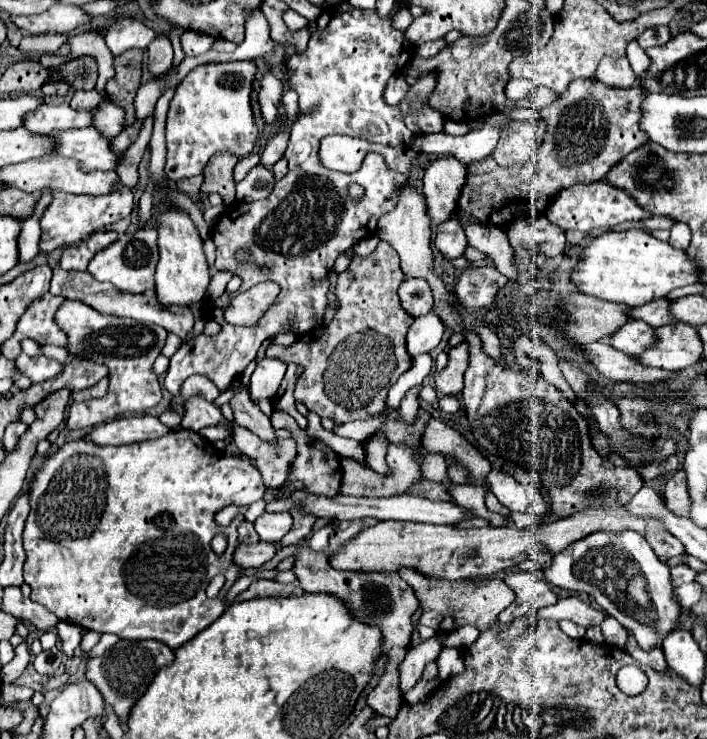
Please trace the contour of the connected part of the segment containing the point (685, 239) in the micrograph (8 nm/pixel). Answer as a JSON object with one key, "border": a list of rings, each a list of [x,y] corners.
{"border":[[[677,222],[677,224],[671,228],[669,244],[675,244],[675,248],[687,248],[689,242],[691,242],[691,230],[689,230],[689,226]]]}

